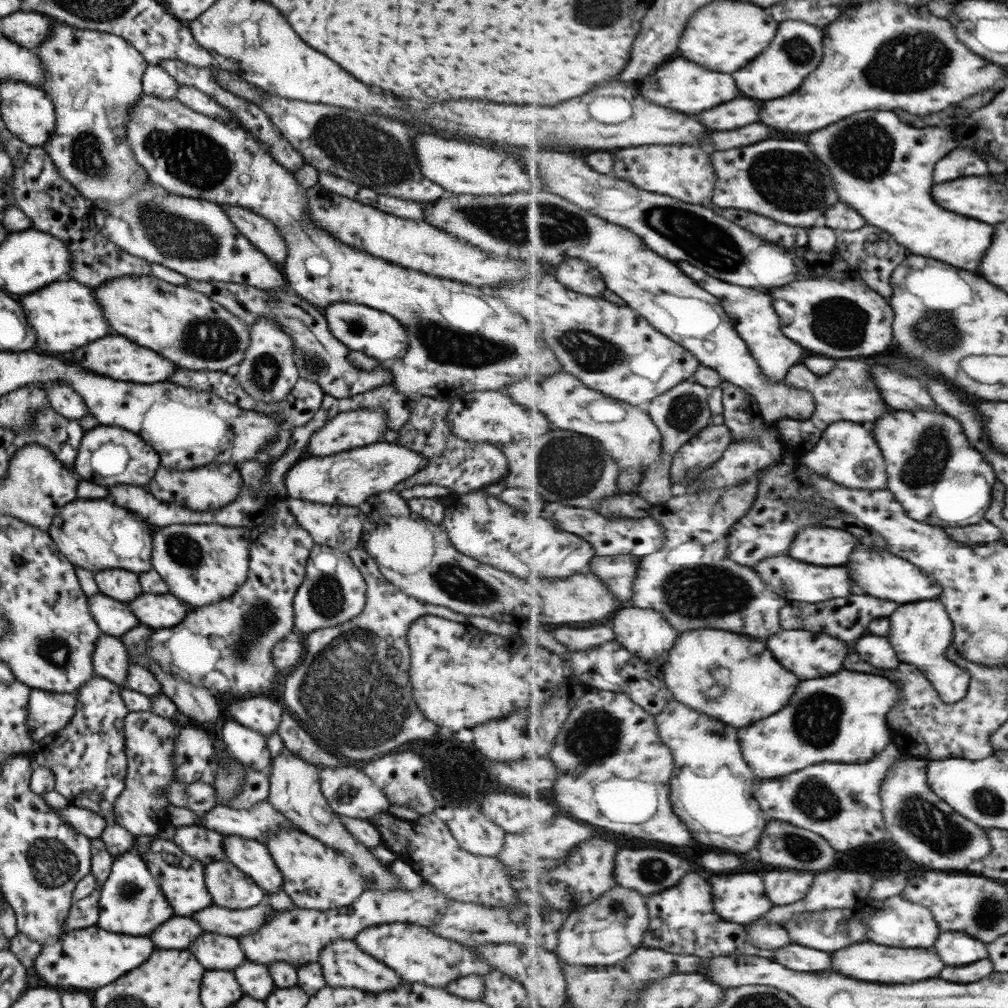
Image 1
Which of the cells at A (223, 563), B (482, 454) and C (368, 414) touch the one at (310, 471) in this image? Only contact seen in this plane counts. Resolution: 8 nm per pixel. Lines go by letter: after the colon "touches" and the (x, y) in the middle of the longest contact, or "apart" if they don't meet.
A: apart
B: touches (415, 471)
C: touches (343, 450)

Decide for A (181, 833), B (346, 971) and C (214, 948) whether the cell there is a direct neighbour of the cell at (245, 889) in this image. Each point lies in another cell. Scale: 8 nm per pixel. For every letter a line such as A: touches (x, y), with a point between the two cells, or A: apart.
A: touches (214, 861)
B: apart
C: apart

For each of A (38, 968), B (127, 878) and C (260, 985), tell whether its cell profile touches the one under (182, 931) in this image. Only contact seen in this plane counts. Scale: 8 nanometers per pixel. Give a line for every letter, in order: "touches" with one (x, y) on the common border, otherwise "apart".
A: touches (151, 941)
B: touches (159, 925)
C: apart

